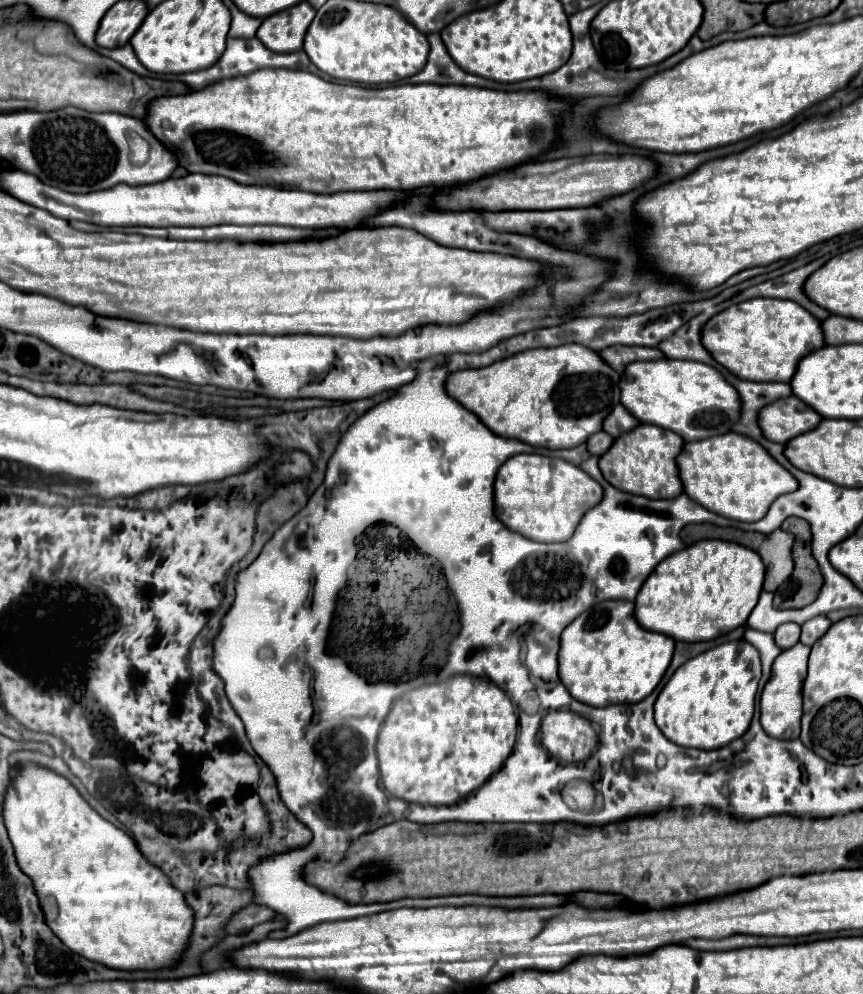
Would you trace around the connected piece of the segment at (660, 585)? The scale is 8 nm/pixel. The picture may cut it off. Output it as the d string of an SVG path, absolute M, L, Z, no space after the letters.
M700 540L680 552L670 554L654 568L636 596L634 616L652 632L662 632L674 640L702 642L744 626L758 604L764 582L760 556L736 542Z

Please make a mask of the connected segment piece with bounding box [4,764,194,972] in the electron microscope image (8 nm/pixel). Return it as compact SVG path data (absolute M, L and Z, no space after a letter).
M26 764L8 786L4 824L18 854L20 870L32 880L34 892L42 892L44 922L66 948L106 968L128 972L172 968L180 962L192 934L194 910L188 908L184 894L172 886L170 878L146 860L136 842L122 828L104 820L66 778Z

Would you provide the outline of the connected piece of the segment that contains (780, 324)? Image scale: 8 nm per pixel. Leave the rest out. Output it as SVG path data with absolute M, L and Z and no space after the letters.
M754 298L712 316L702 326L702 346L718 364L742 380L790 382L798 362L824 346L824 336L820 322L800 304L792 300Z

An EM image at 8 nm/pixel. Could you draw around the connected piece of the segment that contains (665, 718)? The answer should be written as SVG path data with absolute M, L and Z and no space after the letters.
M746 640L720 644L682 664L654 702L654 720L678 746L716 750L740 738L752 720L760 680L758 650Z

